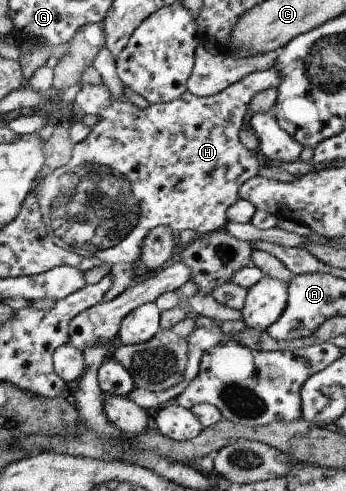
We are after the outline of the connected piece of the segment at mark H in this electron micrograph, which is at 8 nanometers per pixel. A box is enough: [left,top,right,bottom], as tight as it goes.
[38,69,281,267]

